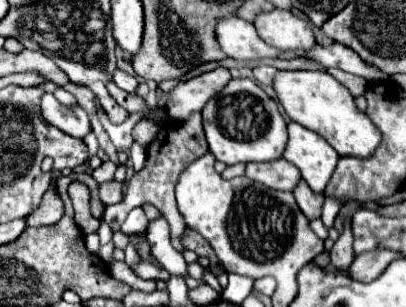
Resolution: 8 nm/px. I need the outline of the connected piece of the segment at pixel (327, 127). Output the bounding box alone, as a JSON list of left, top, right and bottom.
[273,71,379,157]

